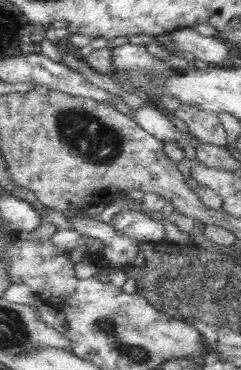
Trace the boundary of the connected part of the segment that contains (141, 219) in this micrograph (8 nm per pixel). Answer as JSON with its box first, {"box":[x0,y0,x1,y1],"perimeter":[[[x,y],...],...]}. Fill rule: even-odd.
{"box":[111,209,165,243],"perimeter":[[[124,209],[111,219],[116,230],[144,243],[155,242],[164,239],[165,228],[162,222],[152,219],[137,209]]]}

